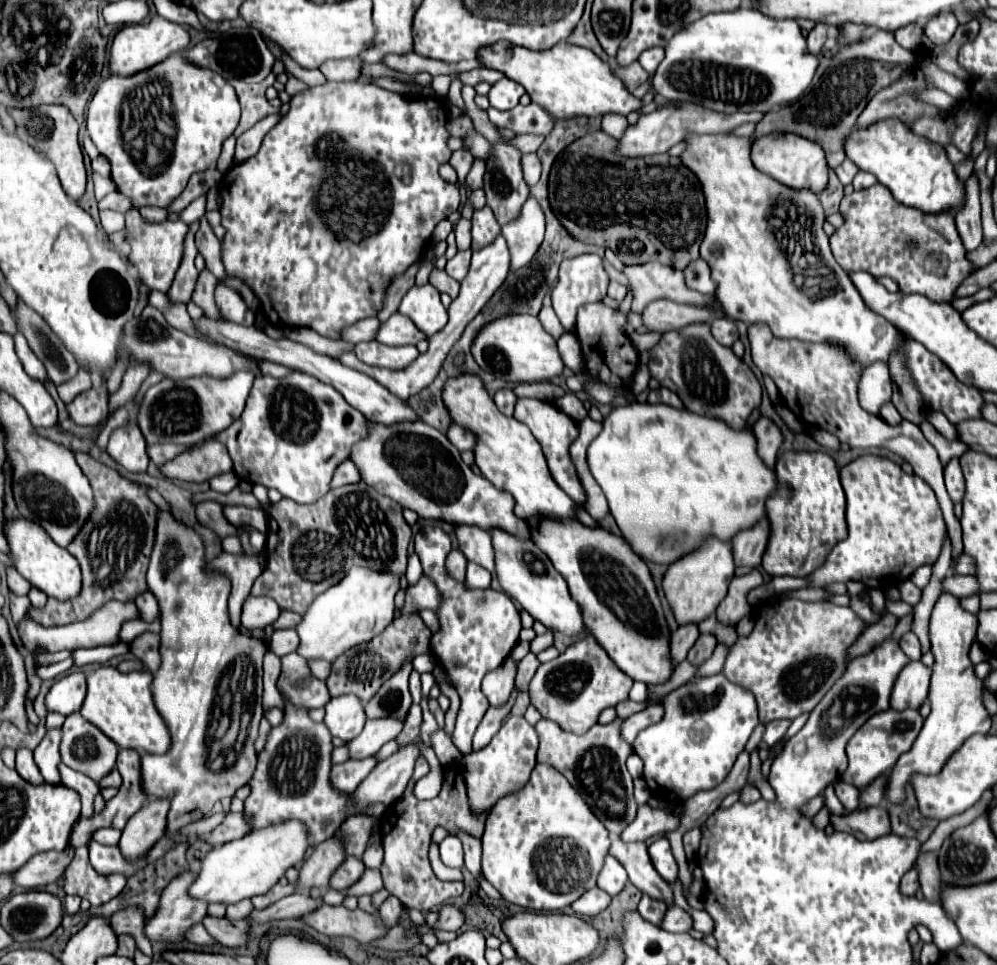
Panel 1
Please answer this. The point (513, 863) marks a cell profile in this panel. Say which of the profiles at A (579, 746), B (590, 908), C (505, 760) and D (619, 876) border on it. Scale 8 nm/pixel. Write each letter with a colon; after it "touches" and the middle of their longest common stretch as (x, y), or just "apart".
A: touches (579, 795)
B: touches (580, 896)
C: touches (515, 790)
D: touches (600, 869)

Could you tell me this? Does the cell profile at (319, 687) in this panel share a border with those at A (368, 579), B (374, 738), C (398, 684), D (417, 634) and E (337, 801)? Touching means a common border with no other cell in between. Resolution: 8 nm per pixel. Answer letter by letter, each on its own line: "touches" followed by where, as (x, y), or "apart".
A: touches (302, 656)
B: apart
C: apart
D: touches (328, 690)
E: touches (296, 706)

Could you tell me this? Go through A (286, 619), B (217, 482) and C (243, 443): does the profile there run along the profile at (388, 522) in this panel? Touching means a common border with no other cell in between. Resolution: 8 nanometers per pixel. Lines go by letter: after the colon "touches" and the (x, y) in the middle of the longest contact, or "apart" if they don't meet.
A: touches (293, 610)
B: touches (223, 492)
C: touches (305, 503)

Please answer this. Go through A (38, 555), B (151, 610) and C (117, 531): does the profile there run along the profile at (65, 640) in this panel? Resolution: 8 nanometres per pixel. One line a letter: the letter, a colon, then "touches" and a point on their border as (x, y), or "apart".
A: apart
B: touches (136, 608)
C: touches (78, 620)

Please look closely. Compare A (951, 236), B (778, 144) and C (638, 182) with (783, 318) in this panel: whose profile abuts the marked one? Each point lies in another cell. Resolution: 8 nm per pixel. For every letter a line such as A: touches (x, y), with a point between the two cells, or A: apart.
A: touches (834, 257)
B: touches (777, 180)
C: touches (704, 198)

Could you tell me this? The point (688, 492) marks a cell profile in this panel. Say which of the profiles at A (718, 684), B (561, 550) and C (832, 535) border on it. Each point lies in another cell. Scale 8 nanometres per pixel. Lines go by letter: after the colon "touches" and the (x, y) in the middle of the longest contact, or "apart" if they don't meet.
A: apart
B: touches (632, 549)
C: touches (771, 492)

